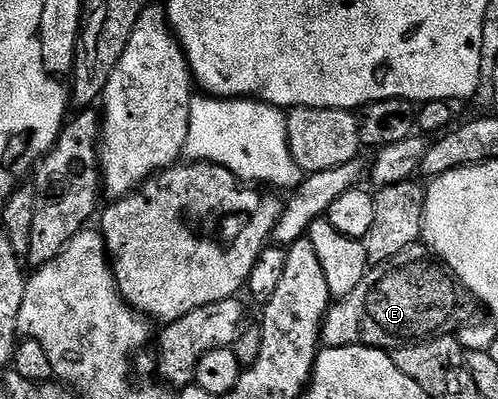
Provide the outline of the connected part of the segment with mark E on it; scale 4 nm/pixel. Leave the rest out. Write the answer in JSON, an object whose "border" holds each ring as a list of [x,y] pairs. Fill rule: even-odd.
{"border":[[[425,242],[410,244],[396,258],[385,260],[383,264],[373,265],[366,277],[344,298],[334,300],[322,323],[321,343],[328,348],[344,346],[368,346],[393,350],[403,344],[421,344],[439,334],[454,334],[461,324],[466,324],[474,316],[476,301],[458,280],[458,277],[431,252]]]}

